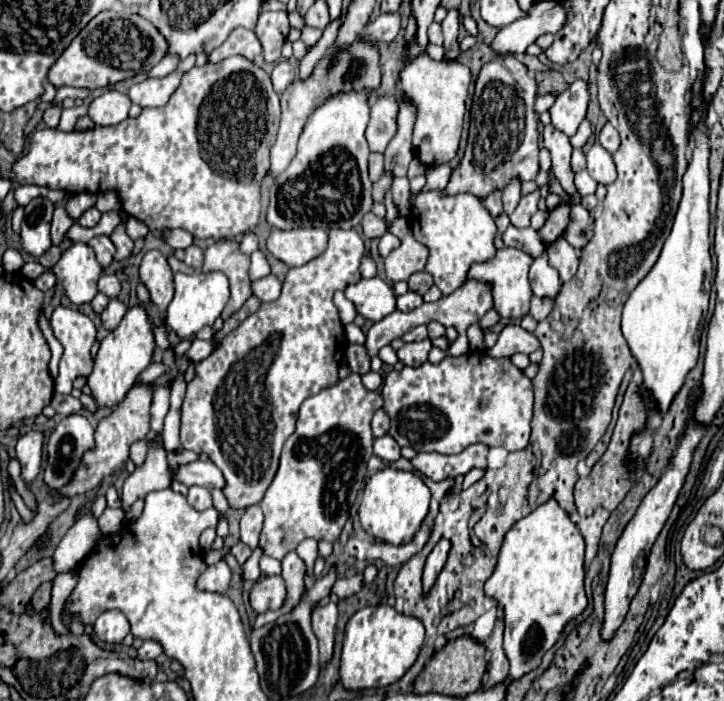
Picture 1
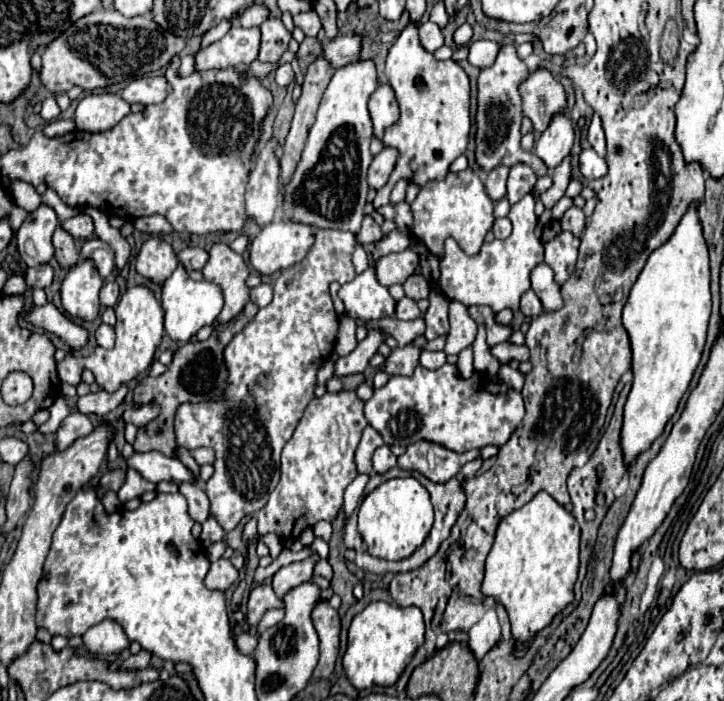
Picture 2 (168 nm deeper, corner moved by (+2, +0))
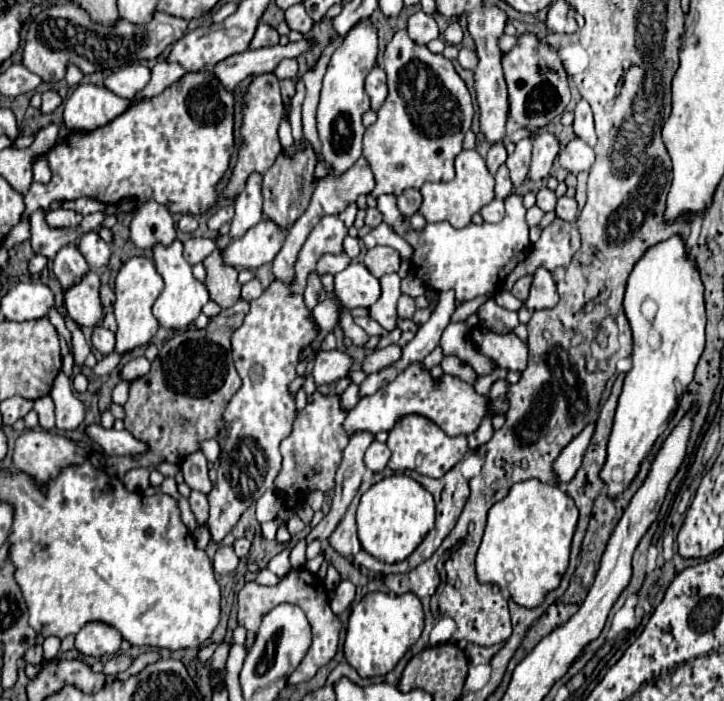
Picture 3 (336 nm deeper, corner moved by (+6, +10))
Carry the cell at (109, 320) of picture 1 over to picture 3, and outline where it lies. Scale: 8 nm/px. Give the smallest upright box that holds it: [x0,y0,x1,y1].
[91,324,115,356]

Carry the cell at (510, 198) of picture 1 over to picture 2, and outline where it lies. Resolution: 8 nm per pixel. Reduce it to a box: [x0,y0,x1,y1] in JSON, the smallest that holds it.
[507,164,537,204]

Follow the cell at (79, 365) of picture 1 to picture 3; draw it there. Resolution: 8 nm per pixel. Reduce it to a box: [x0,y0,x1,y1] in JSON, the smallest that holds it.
[1,282,53,322]

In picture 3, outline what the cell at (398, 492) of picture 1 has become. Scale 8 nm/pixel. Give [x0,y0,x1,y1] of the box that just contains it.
[357,474,435,562]

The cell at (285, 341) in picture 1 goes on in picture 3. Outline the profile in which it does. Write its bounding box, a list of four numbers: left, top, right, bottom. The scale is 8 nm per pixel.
[207,216,347,542]

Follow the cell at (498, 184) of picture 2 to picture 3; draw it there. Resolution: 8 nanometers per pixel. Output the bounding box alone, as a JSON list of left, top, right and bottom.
[485,144,507,174]

